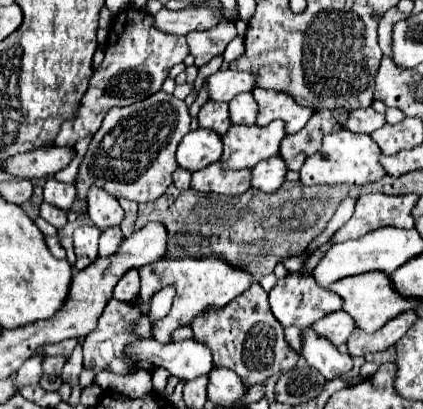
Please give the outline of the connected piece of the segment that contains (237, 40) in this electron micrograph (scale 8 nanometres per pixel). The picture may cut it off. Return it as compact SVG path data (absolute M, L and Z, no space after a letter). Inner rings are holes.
M234 37L232 41L230 41L230 45L226 47L226 51L224 51L224 63L232 63L234 59L238 59L240 55L244 53L244 39L242 37Z

